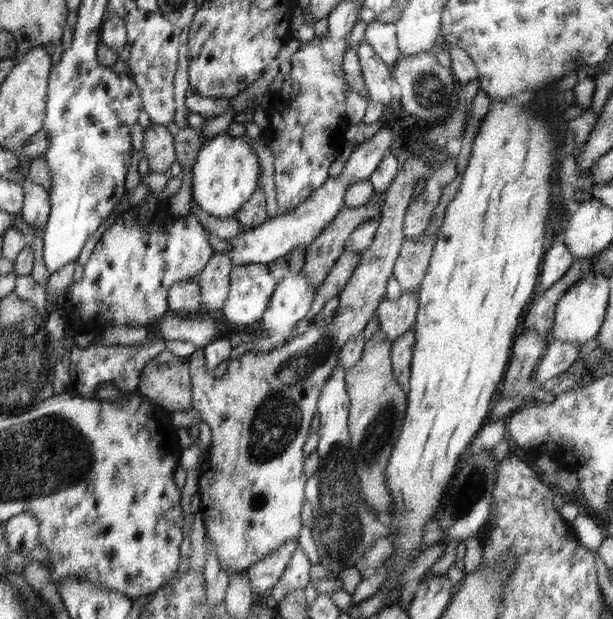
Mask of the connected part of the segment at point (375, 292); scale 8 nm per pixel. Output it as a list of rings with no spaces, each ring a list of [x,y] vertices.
[[[412,153],[398,170],[392,185],[384,191],[380,207],[378,229],[372,244],[362,252],[362,258],[356,265],[350,279],[339,294],[339,305],[334,318],[324,326],[310,324],[304,334],[296,334],[286,345],[266,354],[245,352],[240,357],[228,361],[226,374],[218,378],[204,367],[204,352],[197,348],[189,356],[192,375],[192,406],[200,413],[202,420],[208,423],[212,431],[212,440],[201,463],[198,494],[201,500],[201,515],[204,521],[206,537],[211,549],[216,553],[219,565],[229,576],[246,572],[266,555],[282,550],[289,542],[298,540],[302,523],[300,509],[304,509],[304,485],[308,476],[304,475],[304,443],[308,439],[310,423],[316,413],[316,401],[320,401],[322,391],[340,365],[338,354],[350,338],[363,333],[368,321],[374,317],[377,307],[384,301],[388,279],[393,275],[393,267],[404,239],[403,221],[406,210],[412,201],[414,187],[432,172],[430,161],[422,157],[424,153]]]

